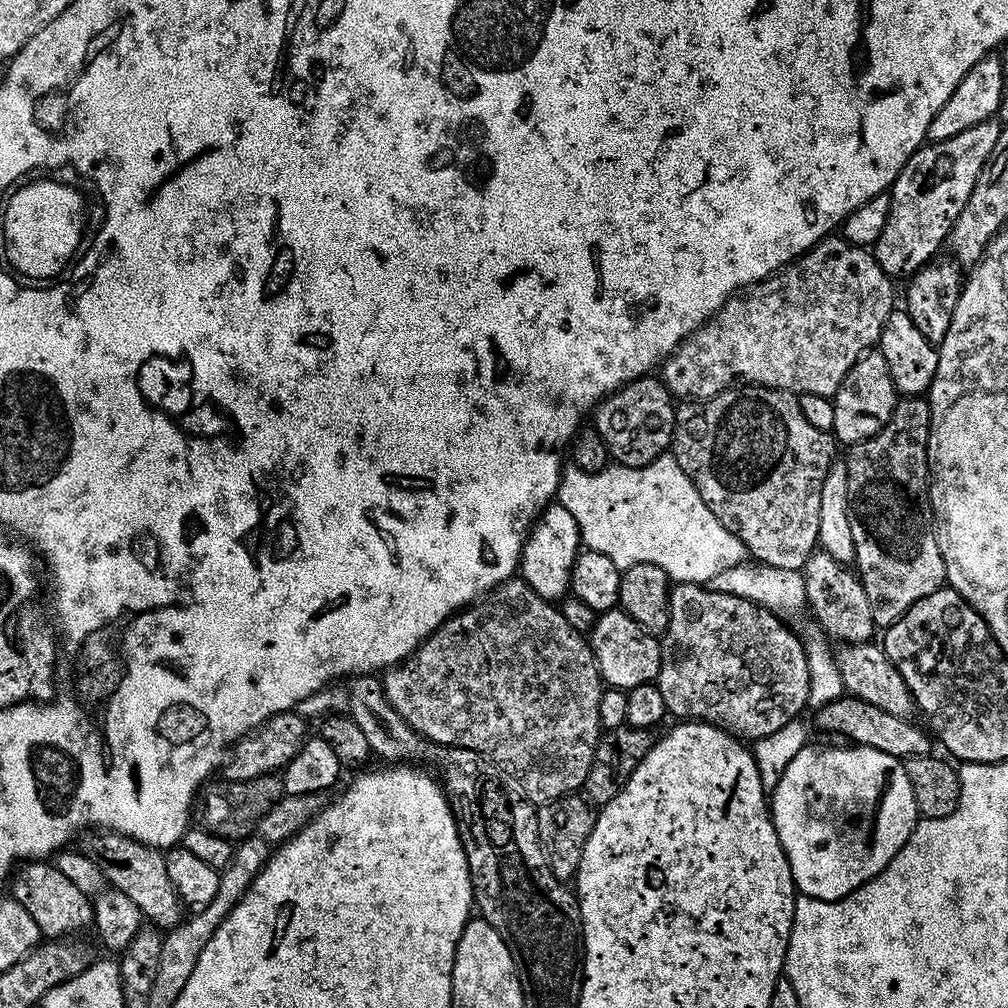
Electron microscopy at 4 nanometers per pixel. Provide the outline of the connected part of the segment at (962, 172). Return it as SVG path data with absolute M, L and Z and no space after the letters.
M993 118L966 130L966 134L958 134L958 138L950 138L937 144L929 143L919 148L910 158L910 162L896 180L894 203L890 218L886 222L886 230L882 230L882 238L878 238L874 246L878 266L882 266L887 276L911 278L941 255L940 247L949 243L952 228L958 218L962 218L962 210L966 210L966 202L970 202L970 194L974 194L974 186L978 186L978 174L982 174L986 162L994 154L1001 131L1001 121Z

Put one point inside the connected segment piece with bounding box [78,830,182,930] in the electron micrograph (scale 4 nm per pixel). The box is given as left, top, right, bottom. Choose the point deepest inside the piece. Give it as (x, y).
(131, 868)

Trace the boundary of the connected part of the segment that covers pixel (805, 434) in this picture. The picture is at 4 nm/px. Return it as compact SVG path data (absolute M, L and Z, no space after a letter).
M737 386L713 400L684 402L676 413L674 455L710 506L714 518L748 548L751 559L799 572L818 550L822 522L822 486L837 459L838 444L804 417L801 401L776 388Z

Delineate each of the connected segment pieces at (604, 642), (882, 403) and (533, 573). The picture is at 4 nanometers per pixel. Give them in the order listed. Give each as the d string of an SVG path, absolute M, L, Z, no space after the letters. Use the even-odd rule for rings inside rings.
M622 610L603 613L600 620L590 632L592 654L600 671L600 678L609 689L629 690L647 684L656 684L660 679L661 641L651 635L649 629L643 628L634 618L630 618Z
M873 350L854 365L840 393L834 397L836 413L832 420L836 423L835 439L841 445L851 446L877 436L892 420L897 403L898 393L896 383L892 381L890 366L886 366L886 358L879 350Z
M553 502L541 512L535 528L528 533L528 540L524 543L524 553L520 555L519 575L532 587L534 594L549 602L560 602L556 600L569 595L572 586L572 570L581 551L582 541L574 514L570 514L570 510L566 510L559 502Z

